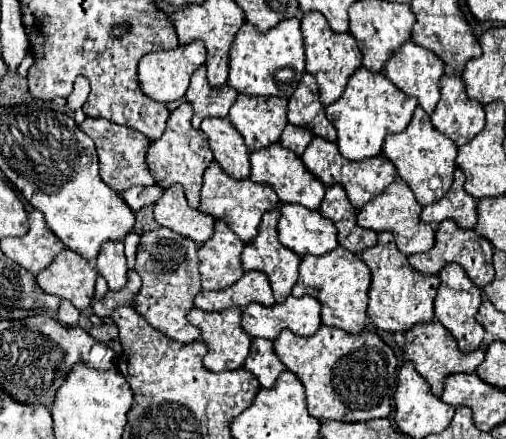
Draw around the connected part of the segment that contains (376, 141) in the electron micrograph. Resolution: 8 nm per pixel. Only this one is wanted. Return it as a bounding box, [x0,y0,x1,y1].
[325,67,417,161]

